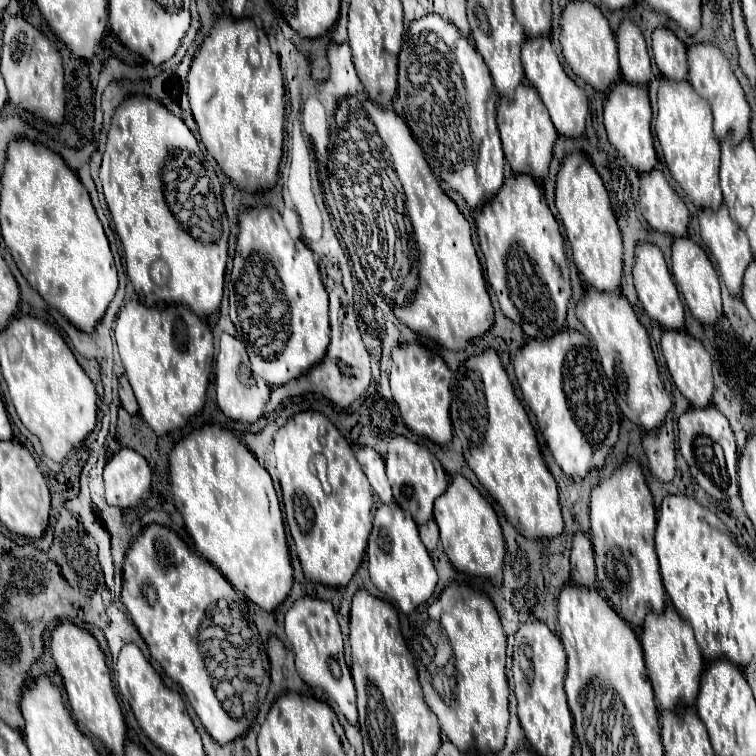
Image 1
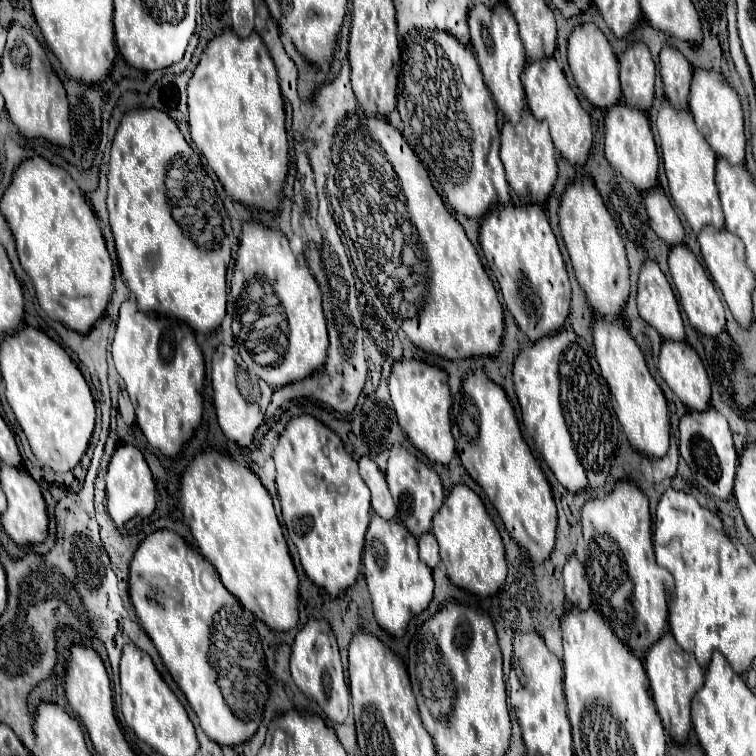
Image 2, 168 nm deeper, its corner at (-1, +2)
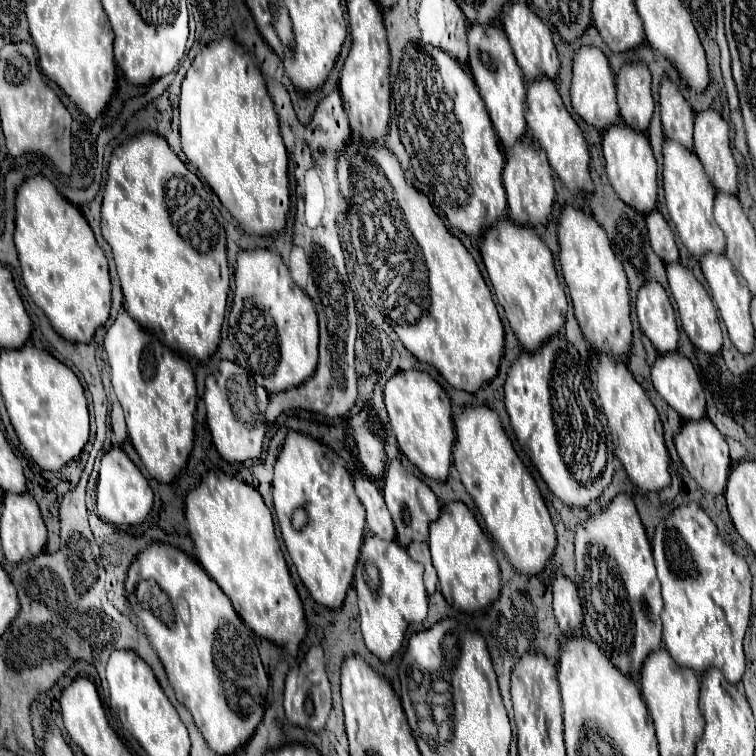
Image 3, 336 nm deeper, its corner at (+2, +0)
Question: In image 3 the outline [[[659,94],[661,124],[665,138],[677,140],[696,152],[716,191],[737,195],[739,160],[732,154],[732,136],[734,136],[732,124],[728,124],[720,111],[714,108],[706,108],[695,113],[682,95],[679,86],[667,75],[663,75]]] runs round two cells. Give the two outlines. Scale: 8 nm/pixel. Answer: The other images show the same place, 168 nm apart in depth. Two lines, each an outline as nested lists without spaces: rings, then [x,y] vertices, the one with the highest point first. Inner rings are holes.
[[[667,75],[659,85],[659,104],[665,138],[677,140],[693,149],[693,122],[695,111],[684,98],[678,85]]]
[[[706,108],[695,113],[693,122],[693,151],[700,158],[706,175],[710,178],[714,189],[719,192],[737,195],[737,179],[739,160],[735,159],[732,149],[732,124],[728,124],[720,111]]]

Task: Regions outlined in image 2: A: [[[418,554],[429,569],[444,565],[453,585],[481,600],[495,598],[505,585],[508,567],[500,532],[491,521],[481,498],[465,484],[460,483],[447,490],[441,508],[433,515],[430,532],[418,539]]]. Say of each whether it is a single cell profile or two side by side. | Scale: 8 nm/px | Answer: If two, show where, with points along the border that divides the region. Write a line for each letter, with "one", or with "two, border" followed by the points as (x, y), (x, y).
A: two, border (430, 530), (436, 539), (439, 561), (441, 563)

